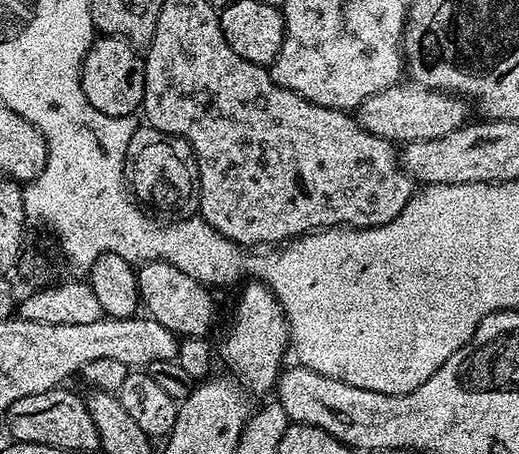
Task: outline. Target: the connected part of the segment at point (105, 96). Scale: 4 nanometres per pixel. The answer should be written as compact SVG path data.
M101 35L93 43L80 67L80 81L82 94L86 94L94 110L102 110L102 114L111 116L132 116L141 111L144 102L144 62L139 55L136 57L136 52L137 49L122 36Z

